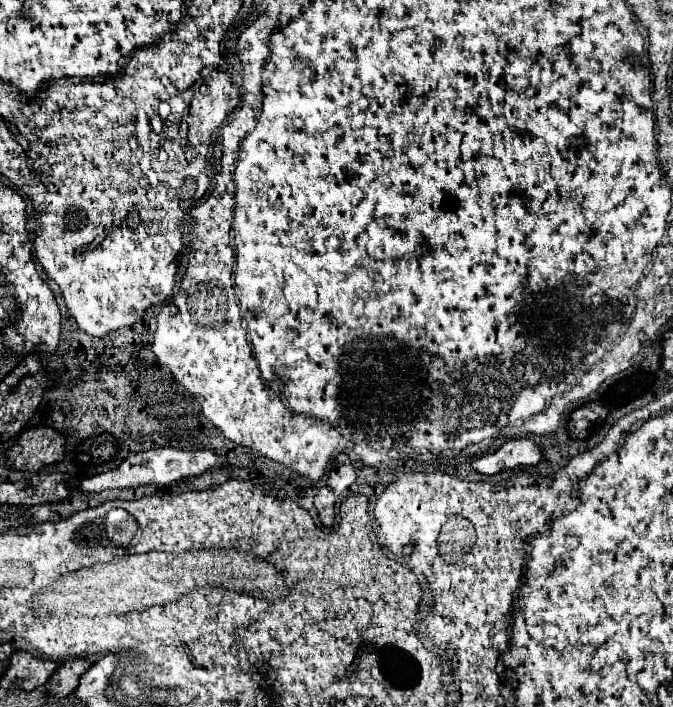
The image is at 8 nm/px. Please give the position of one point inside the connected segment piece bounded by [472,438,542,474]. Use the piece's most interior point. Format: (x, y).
(524, 452)

